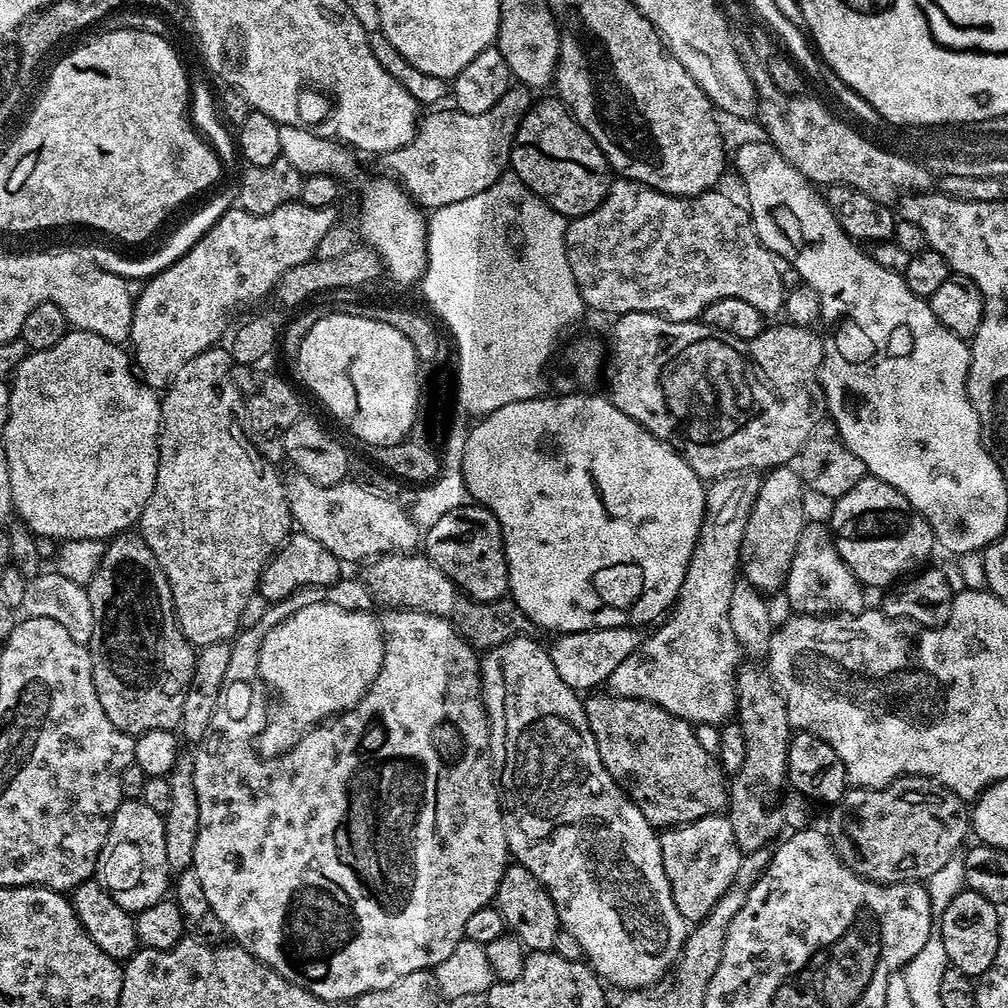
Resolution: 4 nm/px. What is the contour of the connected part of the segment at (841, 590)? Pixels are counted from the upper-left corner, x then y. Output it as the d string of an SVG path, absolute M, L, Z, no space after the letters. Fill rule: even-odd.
M805 523L802 534L798 534L798 546L794 546L794 558L782 592L788 595L788 604L793 608L791 611L801 616L854 616L866 608L865 585L857 580L850 566L846 566L838 554L827 523Z

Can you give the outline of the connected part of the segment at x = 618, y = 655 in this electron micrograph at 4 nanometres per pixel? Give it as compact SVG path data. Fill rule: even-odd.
M639 627L631 628L591 628L585 632L565 632L557 635L550 644L554 670L558 670L558 678L566 682L577 694L599 689L607 685L610 674L618 670L618 665L625 658L630 658L634 650L638 650L642 639Z

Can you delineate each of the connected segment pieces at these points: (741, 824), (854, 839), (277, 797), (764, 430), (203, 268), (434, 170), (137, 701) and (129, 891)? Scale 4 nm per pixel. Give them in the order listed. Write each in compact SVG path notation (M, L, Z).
M745 663L736 674L736 707L746 738L746 762L742 762L742 770L731 777L726 809L734 838L744 854L769 847L784 828L780 798L788 779L788 743L794 735L784 695L767 671L759 672L752 664L755 663Z
M902 776L885 788L849 787L831 812L826 831L834 850L851 872L876 884L927 882L946 866L946 862L954 859L960 843L970 836L969 805L958 794L928 776Z
M393 608L385 613L385 616L379 617L380 630L384 634L384 661L378 670L378 678L374 678L374 682L368 687L368 692L350 710L332 717L325 723L317 724L290 751L283 752L280 756L265 758L260 755L257 760L252 760L252 756L248 756L248 752L244 752L244 748L228 748L228 744L220 744L220 756L210 756L205 750L200 750L198 754L195 753L192 756L194 790L198 794L198 842L194 846L191 867L202 882L209 913L217 916L222 922L225 933L240 947L245 948L249 954L255 956L259 963L265 964L267 968L273 968L275 972L282 974L282 978L310 990L310 994L323 1000L354 1002L359 996L366 994L366 990L383 990L385 986L398 982L398 978L403 978L406 974L414 974L414 970L434 970L442 962L446 962L446 958L450 958L450 954L454 954L454 946L458 946L458 942L464 939L467 920L478 910L489 907L495 901L498 882L502 882L502 874L508 869L510 863L506 830L504 829L502 797L498 791L498 776L494 771L494 760L492 764L492 736L488 733L490 713L486 707L484 685L480 683L480 656L477 649L473 648L453 628L449 620L444 620L440 616L415 612L409 608Z
M628 312L625 316L616 316L616 325L612 328L612 361L607 361L608 389L606 395L622 414L634 418L646 431L655 434L659 440L670 442L677 449L680 457L698 474L700 479L711 482L723 476L732 476L736 472L756 472L771 470L777 466L788 466L799 457L810 430L822 418L822 389L819 382L820 364L824 361L824 341L819 331L803 324L783 322L765 327L758 338L743 340L734 338L722 330L714 330L709 324L695 320L668 320L655 312Z
M293 202L278 206L278 210L270 210L270 214L255 216L242 207L233 206L184 256L151 277L132 305L130 352L144 383L156 390L163 389L176 372L190 362L190 358L202 354L219 341L216 339L224 332L228 312L256 304L271 292L273 295L281 278L291 268L302 266L315 257L318 242L322 242L326 232L338 222L336 211L335 207L315 208Z
M510 86L506 94L502 94L502 98L498 98L498 102L494 102L494 106L490 106L490 110L486 110L484 114L466 114L455 106L449 106L445 112L429 111L432 113L429 116L427 113L421 119L414 138L406 142L406 146L383 153L382 160L388 167L387 175L424 210L441 208L448 206L450 202L460 202L462 198L482 194L482 190L494 186L494 182L498 182L500 177L505 175L512 155L512 139L516 137L518 126L533 103L533 93L527 87Z
M139 531L122 532L107 541L102 562L86 587L94 610L94 634L86 647L92 653L94 690L106 718L133 738L146 730L175 729L182 718L182 702L186 702L186 690L194 674L197 649L180 633L166 574Z
M141 799L121 800L112 819L106 842L98 854L94 879L103 886L105 892L110 894L110 898L114 898L114 902L118 902L118 906L133 914L146 910L146 906L154 906L154 902L165 899L170 892L170 869L166 862L163 815L150 810L150 806L146 806Z

